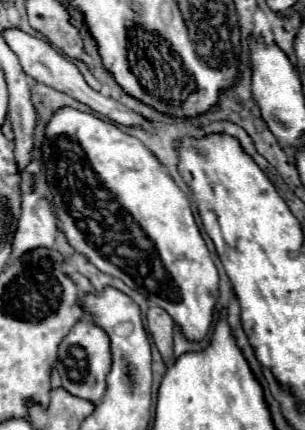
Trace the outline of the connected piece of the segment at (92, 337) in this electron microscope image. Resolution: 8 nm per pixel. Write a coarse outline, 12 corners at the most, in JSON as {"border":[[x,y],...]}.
{"border":[[78,321],[58,349],[62,387],[96,403],[112,365],[102,327]]}

